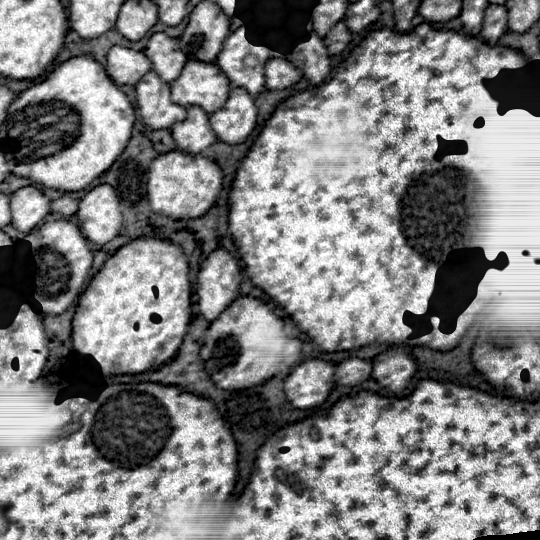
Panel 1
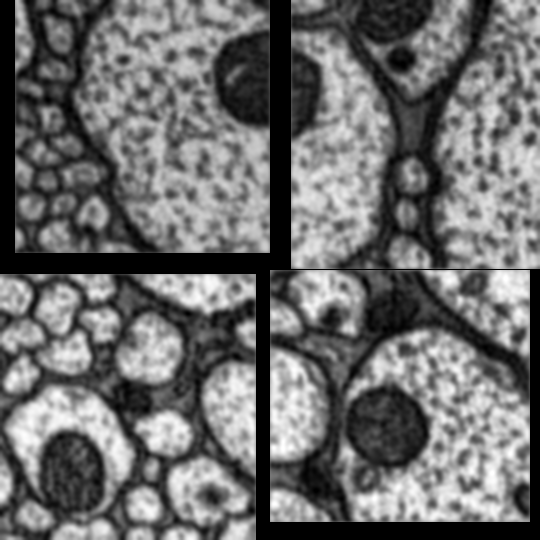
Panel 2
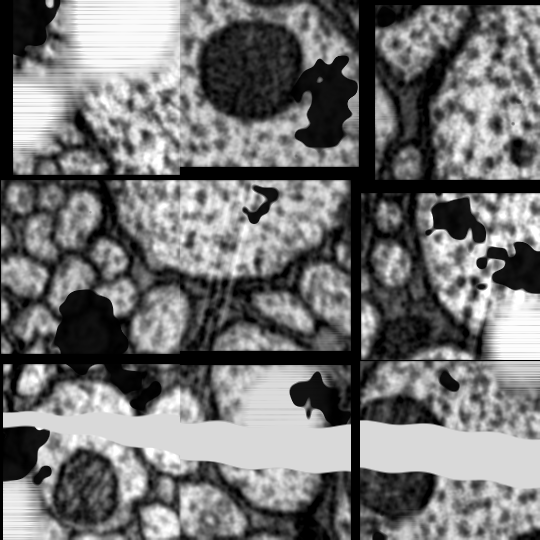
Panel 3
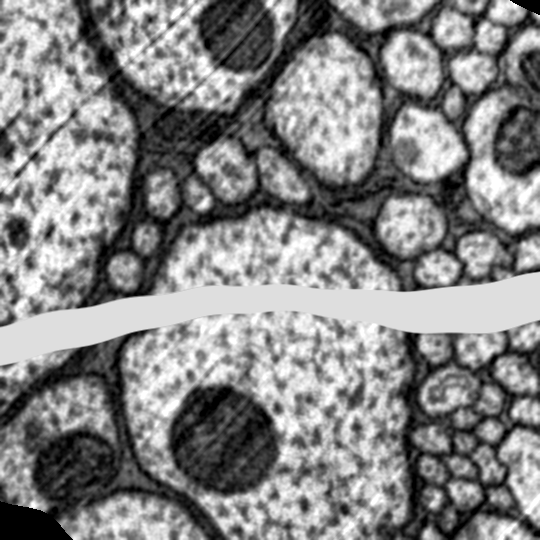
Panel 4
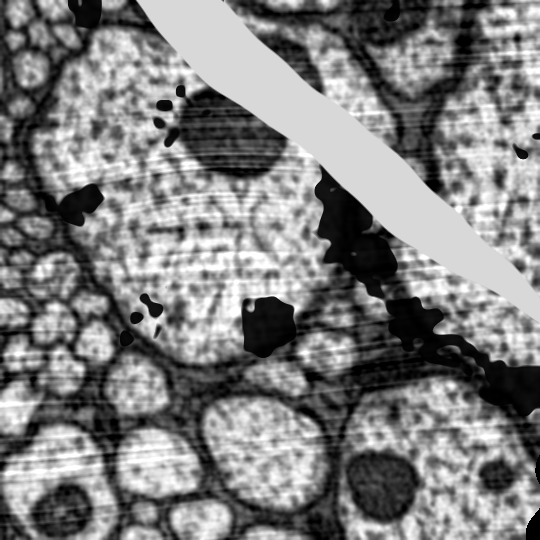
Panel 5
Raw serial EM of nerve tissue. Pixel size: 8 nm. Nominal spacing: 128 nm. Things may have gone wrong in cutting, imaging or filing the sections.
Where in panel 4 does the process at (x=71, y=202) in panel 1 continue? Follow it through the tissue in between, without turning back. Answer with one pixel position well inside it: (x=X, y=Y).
(x=452, y=101)

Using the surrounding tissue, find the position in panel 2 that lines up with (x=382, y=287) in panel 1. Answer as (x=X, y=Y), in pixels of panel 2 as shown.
(x=330, y=163)

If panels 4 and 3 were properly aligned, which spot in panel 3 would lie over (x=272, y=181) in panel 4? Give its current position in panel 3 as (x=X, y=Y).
(x=293, y=309)

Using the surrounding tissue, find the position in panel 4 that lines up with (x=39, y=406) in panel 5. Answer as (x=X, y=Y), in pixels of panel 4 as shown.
(x=517, y=236)

